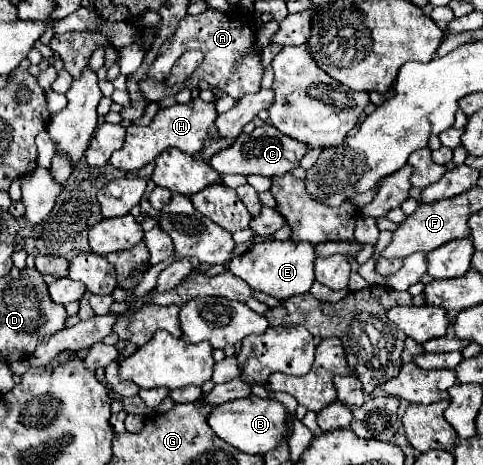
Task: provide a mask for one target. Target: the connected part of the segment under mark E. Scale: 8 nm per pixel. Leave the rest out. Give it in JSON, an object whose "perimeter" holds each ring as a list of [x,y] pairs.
{"perimeter":[[[263,241],[263,243],[257,243],[255,247],[251,247],[249,251],[245,251],[243,255],[233,257],[227,267],[235,277],[247,281],[247,285],[251,285],[251,289],[263,291],[275,299],[289,299],[293,295],[307,293],[309,287],[313,285],[313,281],[315,281],[313,261],[315,261],[313,245],[307,245],[307,241],[303,241],[303,243]]]}

